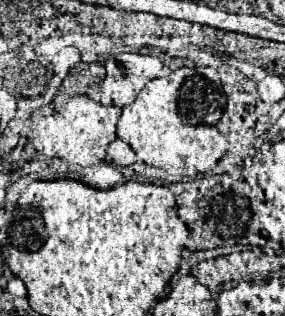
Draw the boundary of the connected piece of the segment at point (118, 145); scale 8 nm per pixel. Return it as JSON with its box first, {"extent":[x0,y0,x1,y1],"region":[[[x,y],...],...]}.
{"extent":[106,139,138,165],"region":[[[114,139],[110,145],[108,145],[108,151],[106,151],[106,159],[110,161],[110,163],[114,163],[114,165],[134,165],[138,159],[136,159],[136,155],[132,153],[132,149],[126,145],[126,143],[122,143],[120,139]]]}

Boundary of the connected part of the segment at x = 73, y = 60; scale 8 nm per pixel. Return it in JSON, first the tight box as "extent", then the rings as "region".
{"extent":[52,47,80,77],"region":[[[64,47],[54,59],[52,59],[52,71],[58,75],[58,77],[64,77],[64,73],[76,65],[80,61],[80,55],[76,51],[76,47]]]}

